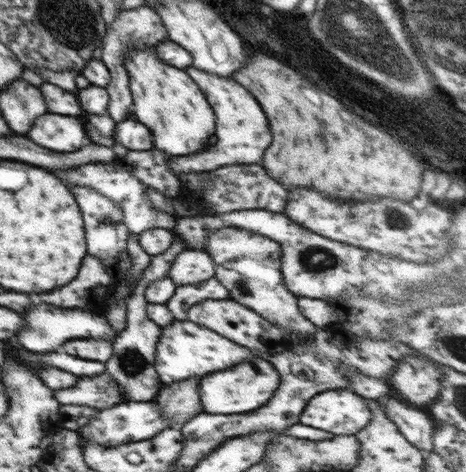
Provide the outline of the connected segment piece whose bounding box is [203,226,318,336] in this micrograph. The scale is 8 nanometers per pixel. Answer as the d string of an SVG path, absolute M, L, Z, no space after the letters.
M225 226L209 233L203 249L213 258L216 264L214 277L228 289L230 299L270 320L288 334L311 336L317 331L318 327L298 310L296 296L286 290L281 271L281 248L277 242L235 226Z

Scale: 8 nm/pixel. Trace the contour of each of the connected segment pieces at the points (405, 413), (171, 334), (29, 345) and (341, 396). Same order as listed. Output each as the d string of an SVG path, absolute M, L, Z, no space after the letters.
M390 398L382 406L384 406L388 418L398 426L398 431L412 446L425 452L425 454L432 452L434 420L428 410L424 414L416 408L406 406L406 403L398 398Z
M174 319L169 325L161 327L161 337L158 341L155 356L155 369L162 385L181 382L187 378L204 376L216 370L232 368L244 360L256 358L258 354L253 350L238 346L236 342L210 330L205 326L189 320Z
M32 304L26 312L26 326L22 330L18 330L16 338L20 342L22 348L26 348L30 352L44 354L58 350L64 342L74 340L74 338L96 338L96 340L114 340L117 337L115 328L112 328L106 318L102 316L94 316L94 314L86 314L84 310L60 310L48 304Z
M326 390L314 396L300 422L332 434L356 434L372 420L364 400L348 390Z

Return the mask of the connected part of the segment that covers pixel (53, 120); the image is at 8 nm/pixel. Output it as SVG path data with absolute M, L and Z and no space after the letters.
M58 114L40 116L26 136L30 136L30 140L38 146L54 152L76 152L90 142L78 118Z

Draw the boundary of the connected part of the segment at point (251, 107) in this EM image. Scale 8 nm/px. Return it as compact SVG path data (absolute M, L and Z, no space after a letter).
M186 67L185 71L190 78L202 88L206 94L206 100L216 112L216 138L218 142L210 148L206 148L202 154L192 154L192 156L182 156L182 158L172 157L168 159L167 165L174 175L188 174L189 172L204 172L204 170L214 170L218 166L228 166L228 164L256 164L262 160L264 150L272 142L272 134L268 128L268 120L260 108L260 104L254 100L254 96L242 88L238 82L228 80L228 78L218 78L216 74L206 74L202 70Z

